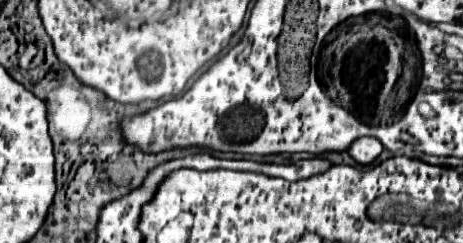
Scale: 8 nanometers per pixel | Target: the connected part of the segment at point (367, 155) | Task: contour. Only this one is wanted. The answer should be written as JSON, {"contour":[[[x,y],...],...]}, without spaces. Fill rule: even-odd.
{"contour":[[[356,138],[350,148],[348,148],[348,154],[360,162],[360,164],[370,164],[380,152],[382,152],[382,142],[376,140],[376,138]]]}

